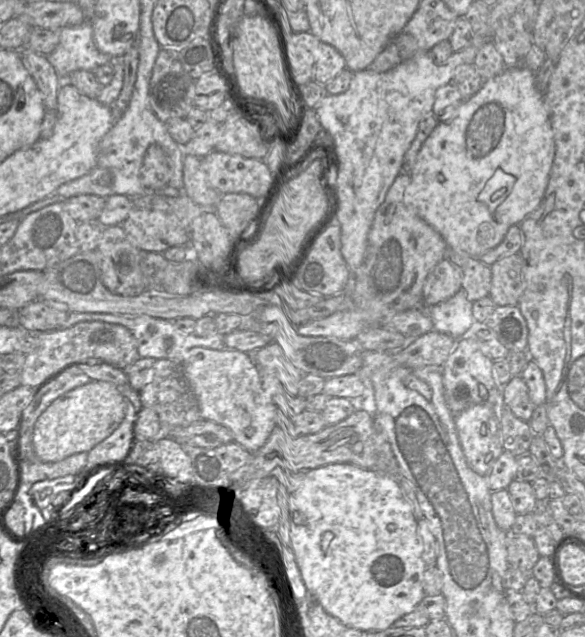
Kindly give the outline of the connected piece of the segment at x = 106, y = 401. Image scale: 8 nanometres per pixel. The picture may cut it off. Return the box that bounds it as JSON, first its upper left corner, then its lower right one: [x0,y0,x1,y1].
[32,381,126,462]

